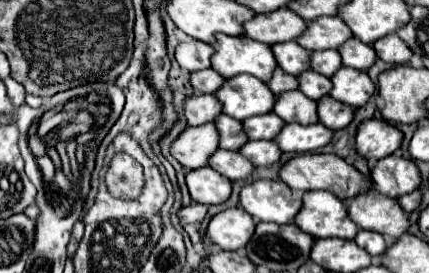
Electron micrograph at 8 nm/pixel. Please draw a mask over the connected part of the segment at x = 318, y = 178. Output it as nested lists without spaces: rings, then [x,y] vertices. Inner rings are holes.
[[[307,153],[307,155],[299,155],[293,157],[283,169],[281,169],[281,181],[285,181],[293,193],[303,195],[307,191],[313,189],[325,189],[335,193],[339,199],[351,199],[357,197],[361,193],[367,193],[371,189],[371,181],[359,173],[353,165],[349,165],[345,159],[337,157],[337,155],[321,155],[321,153]]]

